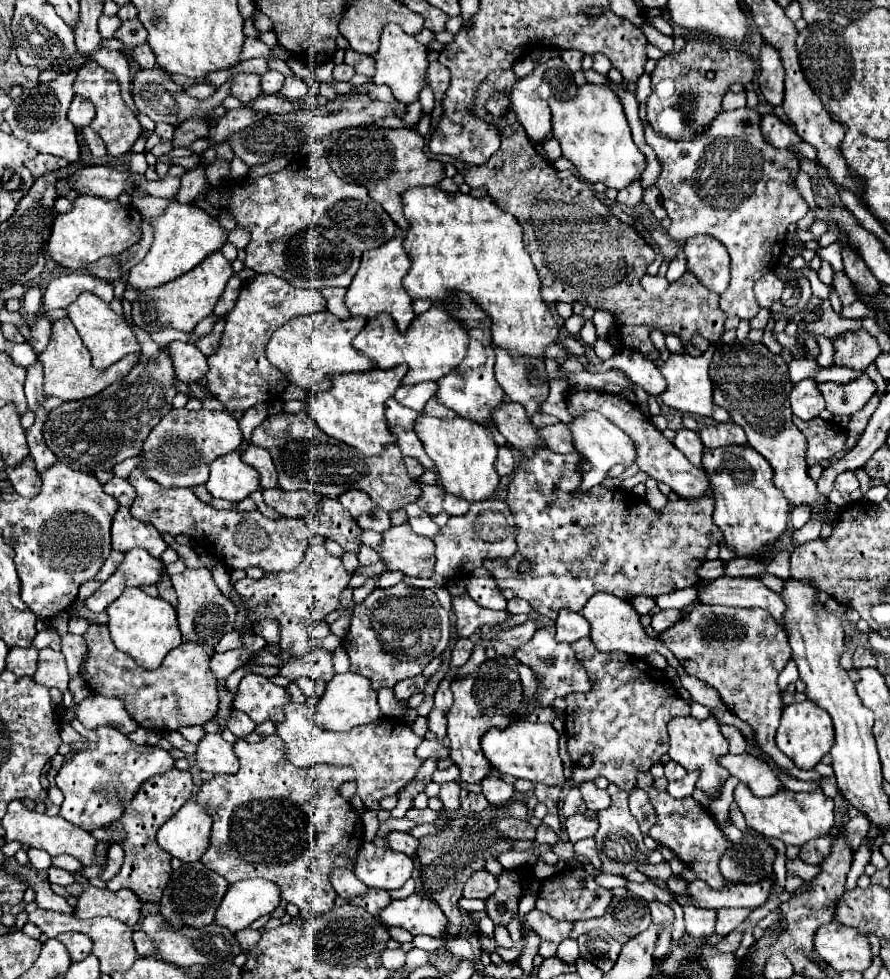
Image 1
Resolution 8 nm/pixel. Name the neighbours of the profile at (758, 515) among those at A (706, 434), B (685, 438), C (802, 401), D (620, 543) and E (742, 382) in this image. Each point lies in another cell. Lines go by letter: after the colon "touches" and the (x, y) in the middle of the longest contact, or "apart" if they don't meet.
A: touches (725, 446)
B: touches (701, 457)
C: apart
D: touches (712, 516)
E: touches (772, 474)

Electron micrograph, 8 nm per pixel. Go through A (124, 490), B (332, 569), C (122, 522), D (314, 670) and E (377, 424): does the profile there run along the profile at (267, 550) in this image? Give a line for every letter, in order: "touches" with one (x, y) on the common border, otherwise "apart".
A: touches (135, 492)
B: touches (295, 567)
C: touches (144, 522)
D: apart
E: apart

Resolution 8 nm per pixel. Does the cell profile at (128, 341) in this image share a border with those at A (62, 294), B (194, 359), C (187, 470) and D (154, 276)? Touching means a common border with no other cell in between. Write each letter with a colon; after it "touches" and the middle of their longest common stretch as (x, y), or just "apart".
A: touches (92, 293)
B: apart
C: apart
D: apart

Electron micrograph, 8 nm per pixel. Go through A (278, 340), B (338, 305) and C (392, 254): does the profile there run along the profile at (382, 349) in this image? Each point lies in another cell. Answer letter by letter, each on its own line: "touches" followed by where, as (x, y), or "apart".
A: touches (361, 351)
B: apart
C: touches (393, 321)

